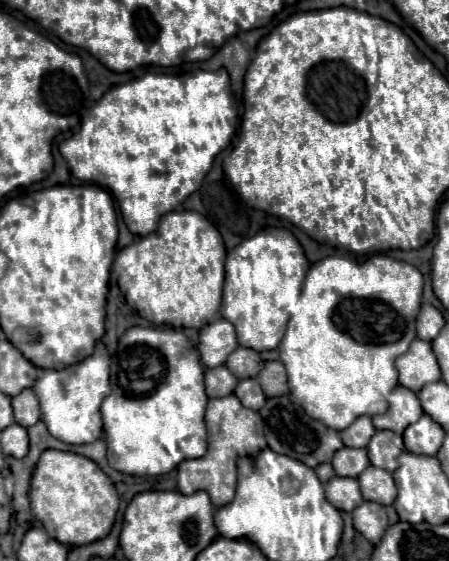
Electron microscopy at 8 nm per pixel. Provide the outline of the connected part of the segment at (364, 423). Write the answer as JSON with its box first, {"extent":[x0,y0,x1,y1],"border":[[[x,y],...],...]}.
{"extent":[340,416,376,448],"border":[[[360,416],[360,418],[356,418],[356,422],[352,426],[348,426],[346,430],[340,432],[340,438],[342,438],[344,446],[366,448],[366,444],[370,442],[374,432],[376,432],[376,428],[374,428],[370,416]]]}

